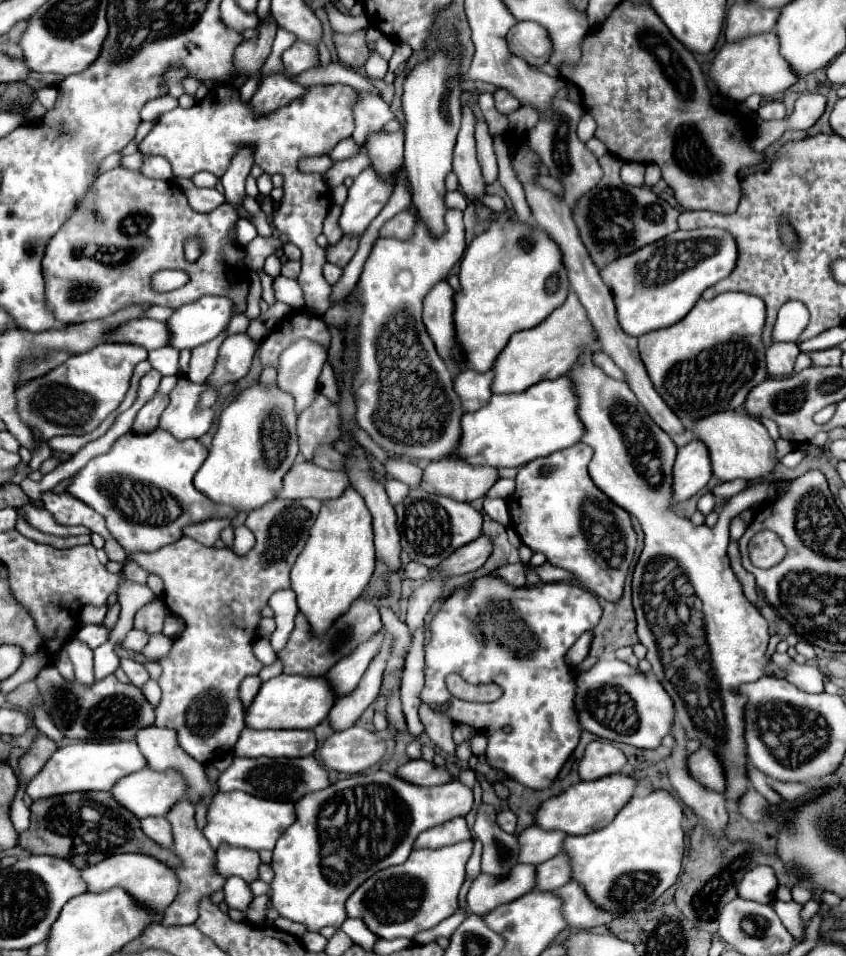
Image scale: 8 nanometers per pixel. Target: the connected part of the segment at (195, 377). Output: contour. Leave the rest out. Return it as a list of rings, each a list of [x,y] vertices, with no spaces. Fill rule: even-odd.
[[[223,331],[219,337],[209,341],[207,345],[201,345],[199,349],[191,351],[191,369],[187,373],[187,379],[193,383],[205,383],[213,375],[213,367],[219,355],[219,347],[223,339],[227,337],[227,331]]]

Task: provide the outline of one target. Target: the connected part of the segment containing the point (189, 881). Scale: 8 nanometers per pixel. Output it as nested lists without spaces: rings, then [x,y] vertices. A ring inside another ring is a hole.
[[[183,799],[181,803],[177,803],[169,813],[167,813],[167,819],[173,827],[173,837],[175,837],[175,845],[173,845],[173,851],[181,857],[183,861],[183,867],[177,869],[177,875],[179,875],[179,881],[181,881],[181,889],[179,889],[179,895],[177,899],[165,909],[165,921],[163,925],[191,925],[197,921],[199,917],[199,901],[203,897],[209,897],[213,895],[215,891],[219,891],[223,885],[225,885],[225,877],[221,877],[221,873],[217,873],[217,859],[215,859],[215,851],[213,847],[209,845],[209,841],[205,839],[205,835],[197,829],[197,823],[195,823],[195,807]]]

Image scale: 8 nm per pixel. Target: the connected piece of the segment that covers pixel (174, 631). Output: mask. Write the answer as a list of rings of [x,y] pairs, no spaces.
[[[169,613],[169,617],[165,619],[165,627],[163,627],[163,635],[167,635],[167,637],[179,637],[181,635],[181,629],[183,629],[185,625],[183,625],[183,621],[177,617],[177,615],[173,615],[173,613]]]

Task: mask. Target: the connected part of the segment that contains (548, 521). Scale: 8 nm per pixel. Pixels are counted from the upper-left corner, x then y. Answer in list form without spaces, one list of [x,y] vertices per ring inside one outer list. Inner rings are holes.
[[[575,443],[573,447],[555,451],[547,455],[545,459],[529,461],[519,469],[517,475],[517,489],[513,497],[507,499],[507,507],[511,513],[511,527],[521,537],[523,545],[527,545],[535,553],[543,553],[549,563],[567,569],[577,575],[577,581],[581,581],[589,591],[603,597],[605,601],[617,603],[623,595],[623,585],[629,573],[629,565],[635,553],[635,541],[637,535],[631,527],[631,517],[617,505],[611,505],[609,497],[605,497],[591,481],[587,473],[587,465],[593,457],[593,449],[585,443]],[[543,465],[551,467],[551,473],[541,475],[539,469]]]

